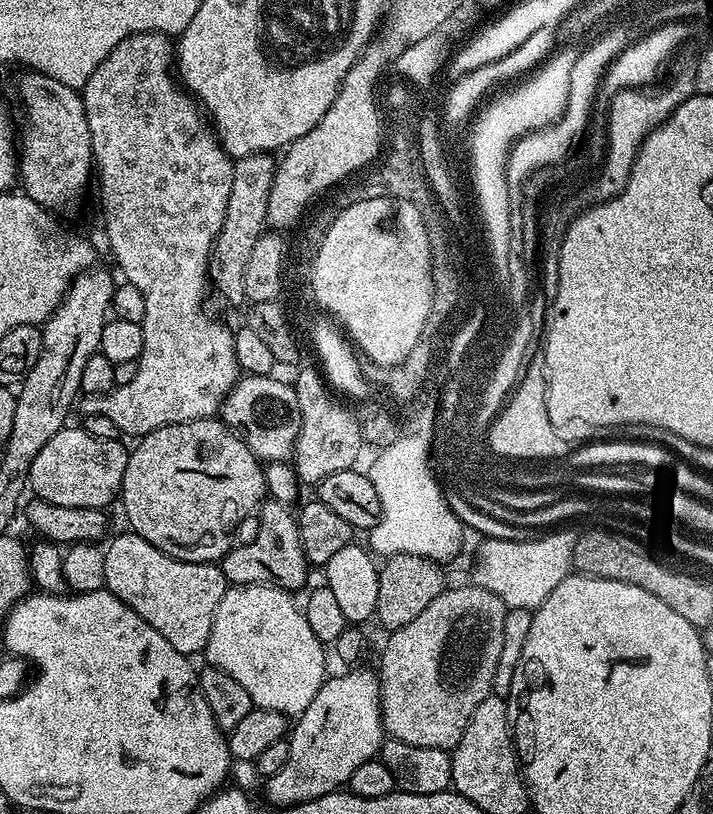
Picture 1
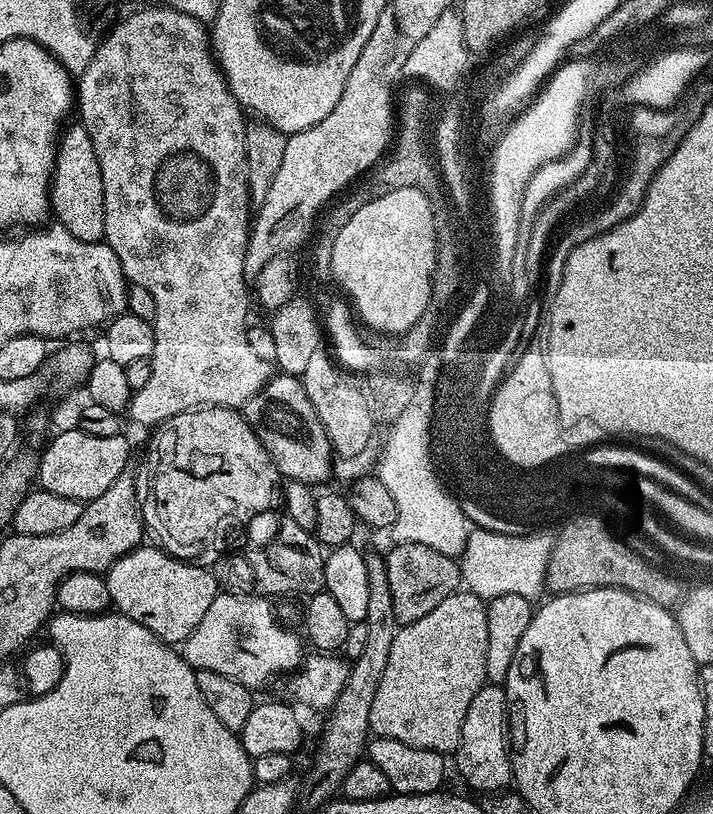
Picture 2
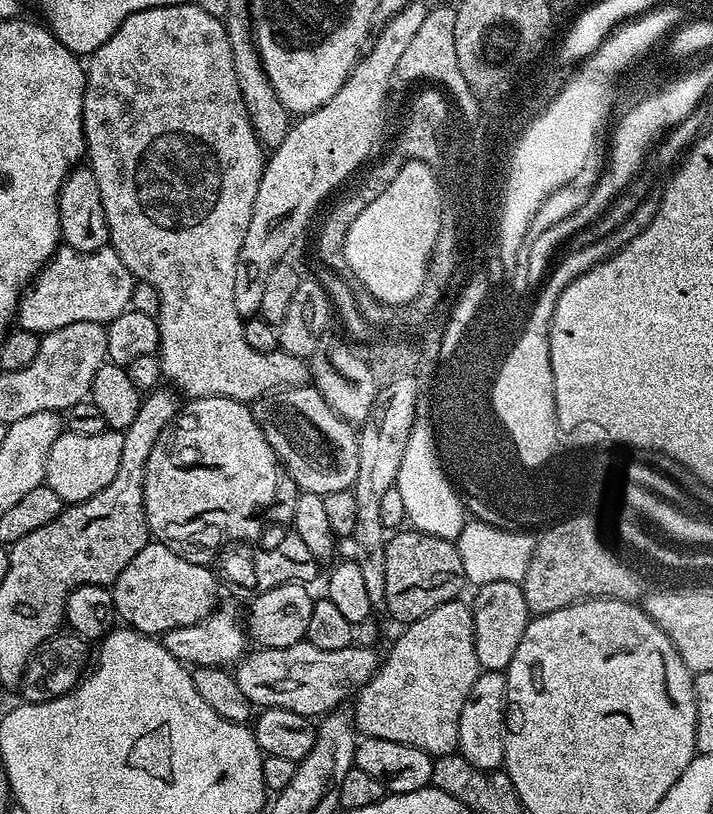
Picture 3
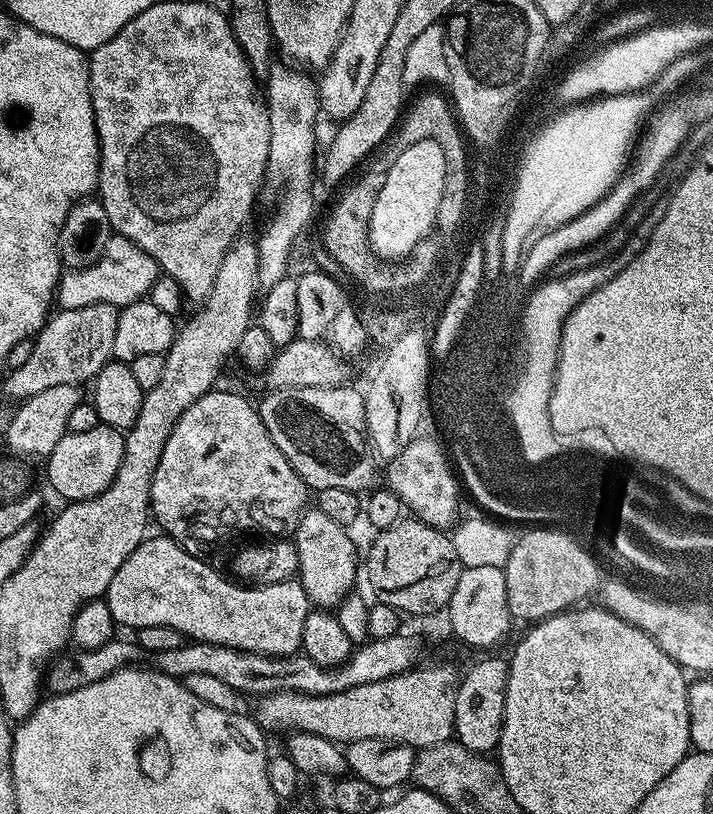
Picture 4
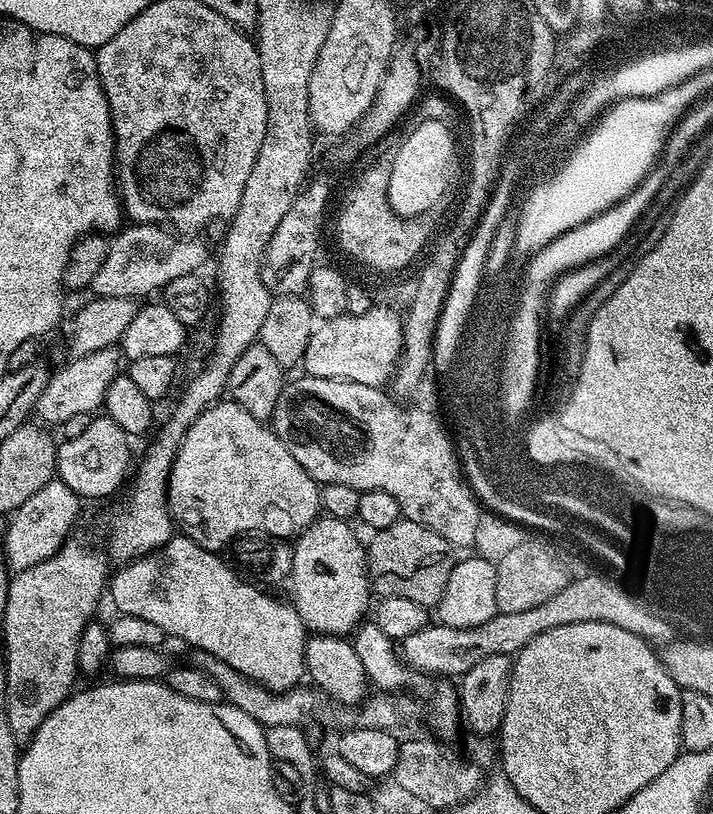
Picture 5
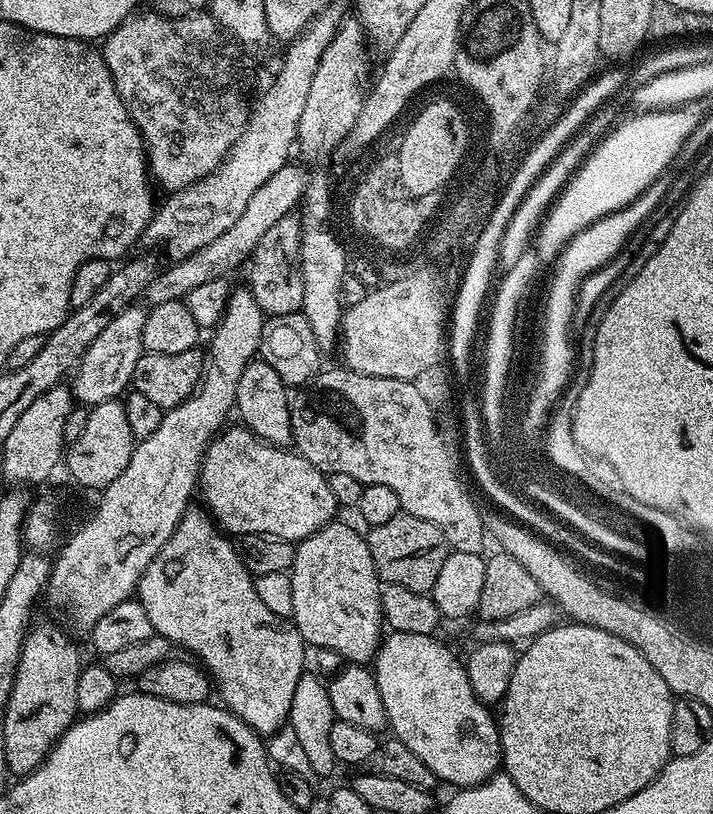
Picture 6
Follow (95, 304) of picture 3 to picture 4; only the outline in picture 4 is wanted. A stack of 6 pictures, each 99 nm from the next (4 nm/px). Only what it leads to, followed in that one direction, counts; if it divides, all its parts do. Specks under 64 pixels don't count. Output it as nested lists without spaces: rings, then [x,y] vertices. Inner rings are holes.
[[[114,234],[98,262],[85,268],[73,268],[61,275],[54,300],[57,305],[60,304],[61,309],[78,310],[82,306],[109,304],[119,310],[135,300],[145,299],[151,293],[157,275],[154,258],[150,258],[146,250],[142,250],[125,236]]]

